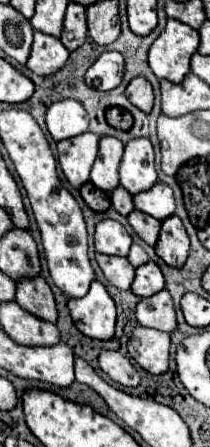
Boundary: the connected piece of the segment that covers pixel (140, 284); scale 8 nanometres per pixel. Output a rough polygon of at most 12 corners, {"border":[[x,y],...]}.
{"border":[[156,263],[136,269],[134,295],[150,297],[164,289],[164,277]]}

